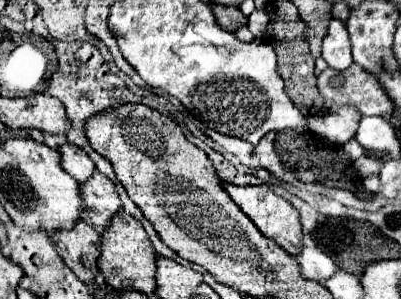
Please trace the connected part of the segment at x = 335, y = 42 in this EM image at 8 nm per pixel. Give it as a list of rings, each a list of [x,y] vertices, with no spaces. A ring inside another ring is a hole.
[[[339,19],[329,21],[329,31],[323,39],[323,59],[331,69],[347,69],[353,63],[347,29]]]

